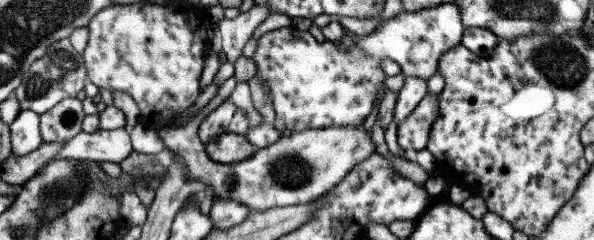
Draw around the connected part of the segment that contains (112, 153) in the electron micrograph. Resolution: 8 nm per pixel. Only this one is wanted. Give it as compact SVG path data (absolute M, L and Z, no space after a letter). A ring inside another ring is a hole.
M123 127L114 130L98 129L96 132L85 133L80 131L68 142L62 146L62 150L58 154L54 154L50 160L46 160L40 168L36 168L36 173L42 171L42 167L46 167L50 161L54 159L71 158L82 159L87 161L104 160L106 162L115 162L116 164L124 160L132 148L128 134Z

